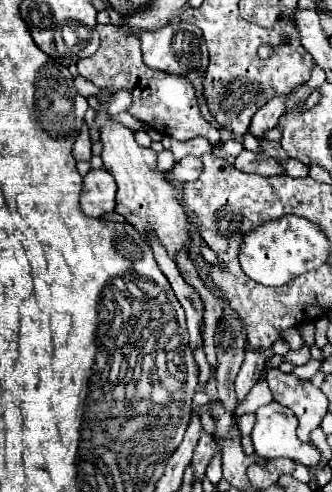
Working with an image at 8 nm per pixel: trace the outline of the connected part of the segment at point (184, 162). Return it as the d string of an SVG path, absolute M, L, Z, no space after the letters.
M186 156L186 158L182 158L182 160L178 160L178 162L174 164L174 168L168 172L168 176L170 176L170 180L174 180L174 182L178 182L178 184L184 184L184 182L194 182L194 180L198 180L200 172L202 172L202 162L200 162L200 158L196 158L196 156Z

